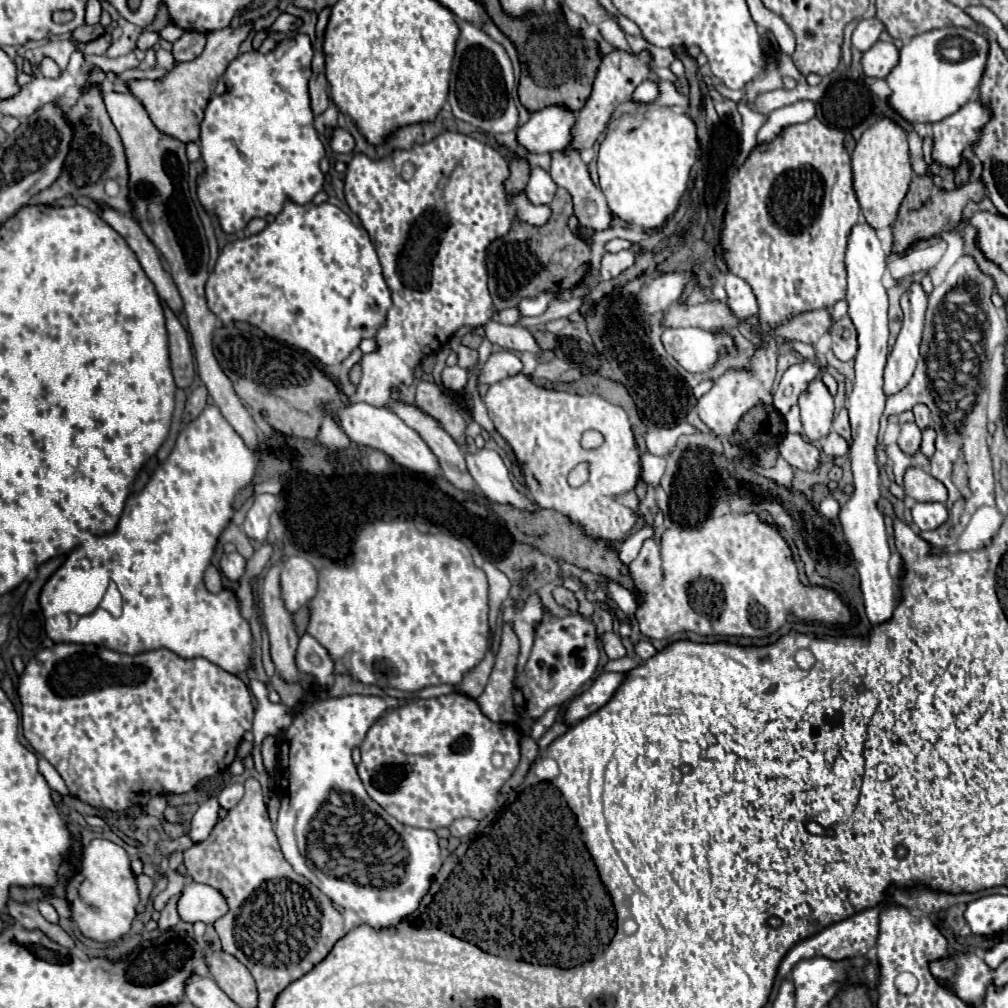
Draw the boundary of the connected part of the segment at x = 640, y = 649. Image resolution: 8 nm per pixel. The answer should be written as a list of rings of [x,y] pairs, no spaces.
[[[636,642],[636,644],[634,644],[634,652],[636,652],[636,656],[638,656],[640,660],[648,660],[650,656],[656,654],[656,648],[654,648],[650,642]]]

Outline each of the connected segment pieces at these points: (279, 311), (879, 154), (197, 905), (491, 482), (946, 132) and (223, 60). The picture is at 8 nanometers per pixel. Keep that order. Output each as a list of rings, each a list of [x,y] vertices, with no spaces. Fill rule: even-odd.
[[[286,202],[276,220],[260,234],[226,244],[206,282],[206,298],[210,310],[224,324],[230,324],[230,320],[250,322],[268,336],[310,352],[324,366],[340,364],[348,352],[358,348],[362,338],[374,338],[392,306],[390,290],[382,278],[382,266],[368,232],[362,226],[354,226],[348,214],[328,202],[320,206]]]
[[[882,118],[862,134],[852,152],[852,180],[864,220],[874,230],[890,228],[896,222],[898,208],[912,180],[912,168],[908,158],[908,136],[898,124],[894,124],[888,118]]]
[[[192,882],[182,888],[176,910],[182,922],[212,924],[216,922],[216,918],[224,916],[224,910],[228,910],[228,906],[224,898],[220,898],[220,892],[212,890],[210,886]]]
[[[480,448],[476,452],[466,452],[466,466],[470,476],[482,494],[498,504],[510,504],[520,510],[536,510],[536,502],[522,496],[510,482],[510,474],[498,452]]]
[[[970,100],[956,114],[932,124],[934,128],[934,160],[942,166],[956,168],[966,146],[976,142],[980,128],[990,114],[978,100]]]
[[[246,22],[244,26],[238,26],[238,28],[228,26],[228,28],[210,32],[208,34],[210,40],[208,40],[204,52],[192,62],[176,64],[174,70],[168,72],[166,78],[162,78],[160,82],[152,82],[152,80],[132,80],[132,82],[128,82],[130,92],[142,102],[150,120],[154,122],[154,126],[160,132],[164,132],[164,134],[168,134],[168,136],[172,136],[172,138],[176,138],[184,144],[198,142],[200,124],[202,124],[202,118],[204,118],[206,104],[210,100],[212,86],[226,72],[228,64],[238,56],[238,48],[248,38],[252,28],[254,28],[254,24]]]

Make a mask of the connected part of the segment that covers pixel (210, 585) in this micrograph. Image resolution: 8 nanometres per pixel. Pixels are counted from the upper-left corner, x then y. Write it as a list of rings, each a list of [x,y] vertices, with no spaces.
[[[208,566],[208,568],[206,568],[206,572],[204,572],[204,584],[206,584],[206,588],[208,588],[210,592],[214,592],[214,594],[222,590],[222,576],[220,576],[218,568],[214,568],[214,566]]]

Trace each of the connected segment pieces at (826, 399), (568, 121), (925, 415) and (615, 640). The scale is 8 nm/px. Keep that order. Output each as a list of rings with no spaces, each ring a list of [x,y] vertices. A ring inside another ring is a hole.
[[[812,380],[806,392],[800,394],[798,406],[802,412],[802,436],[806,440],[824,440],[832,430],[834,400],[822,380]]]
[[[548,106],[534,112],[530,120],[516,130],[516,140],[532,154],[552,154],[568,146],[574,120],[574,112],[562,106]]]
[[[916,404],[916,406],[912,408],[912,412],[914,412],[914,422],[916,422],[916,426],[924,432],[924,430],[930,426],[930,410],[928,410],[924,404]]]
[[[604,632],[600,640],[602,640],[602,648],[604,648],[604,652],[608,654],[610,660],[614,660],[614,658],[622,658],[622,656],[626,654],[626,648],[622,646],[620,638],[618,638],[614,632]]]

